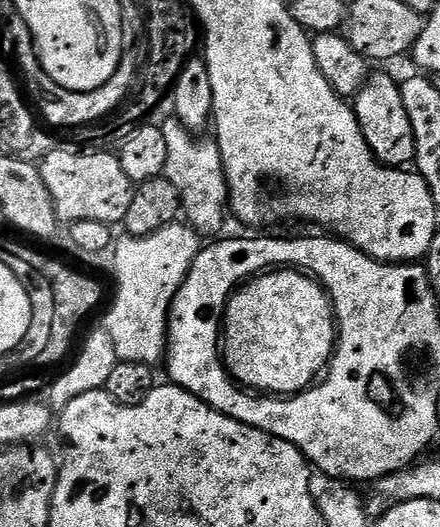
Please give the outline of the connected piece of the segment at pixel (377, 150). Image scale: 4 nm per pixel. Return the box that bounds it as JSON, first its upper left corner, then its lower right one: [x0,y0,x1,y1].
[352,72,417,168]

